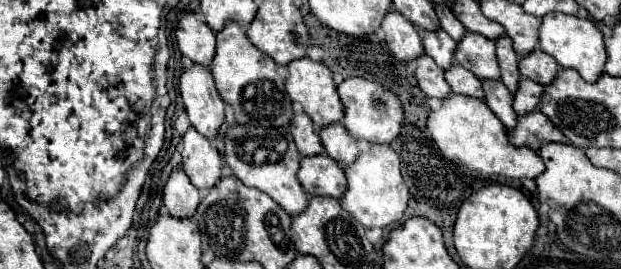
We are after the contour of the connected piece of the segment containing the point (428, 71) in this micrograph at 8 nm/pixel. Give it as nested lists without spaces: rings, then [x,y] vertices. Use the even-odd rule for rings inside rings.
[[[419,55],[419,59],[415,63],[417,63],[415,79],[427,97],[443,99],[451,93],[451,87],[447,85],[447,81],[443,77],[443,69],[429,55]]]

